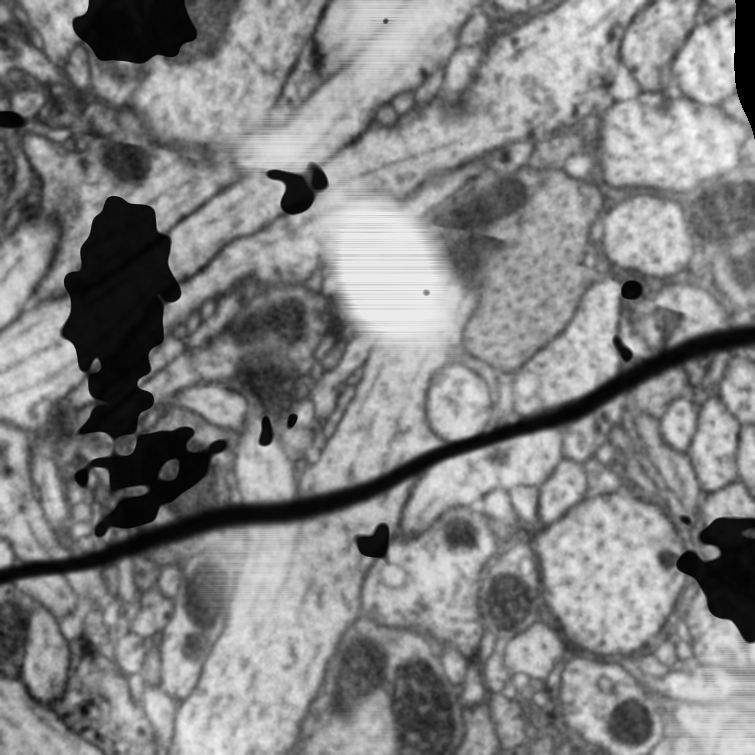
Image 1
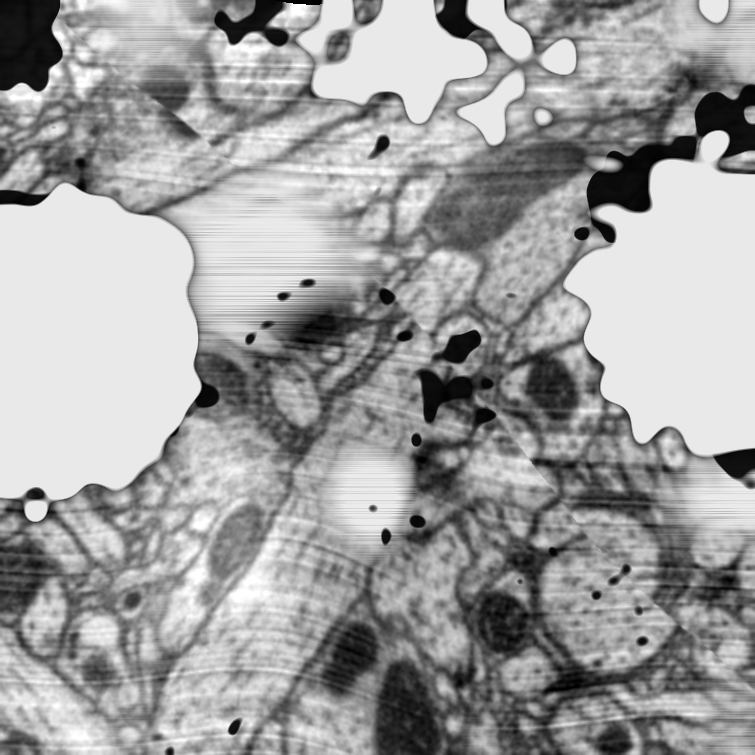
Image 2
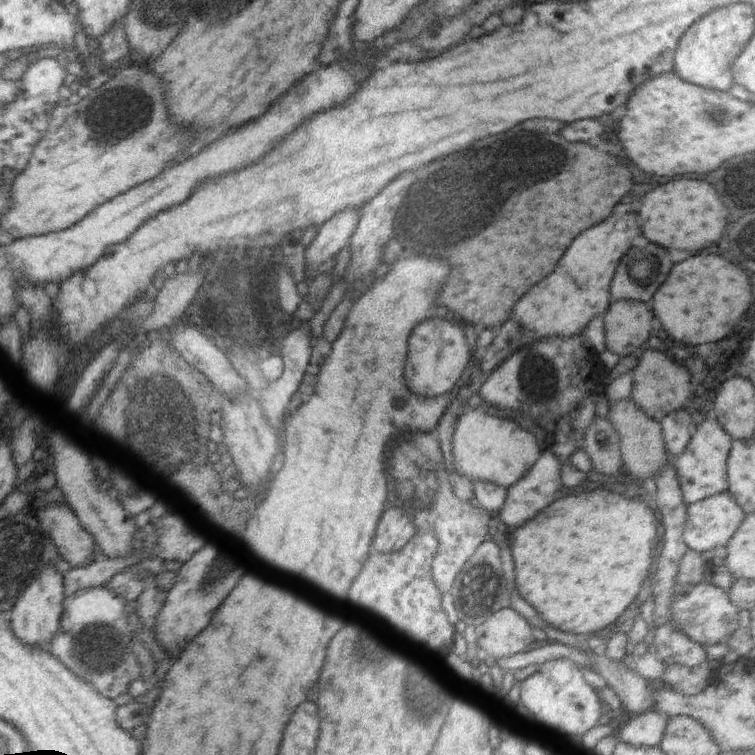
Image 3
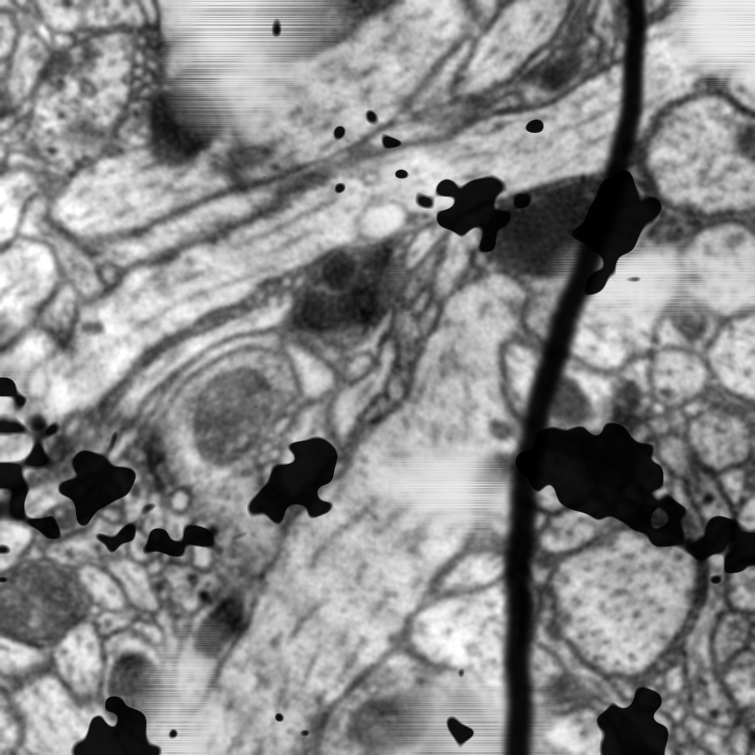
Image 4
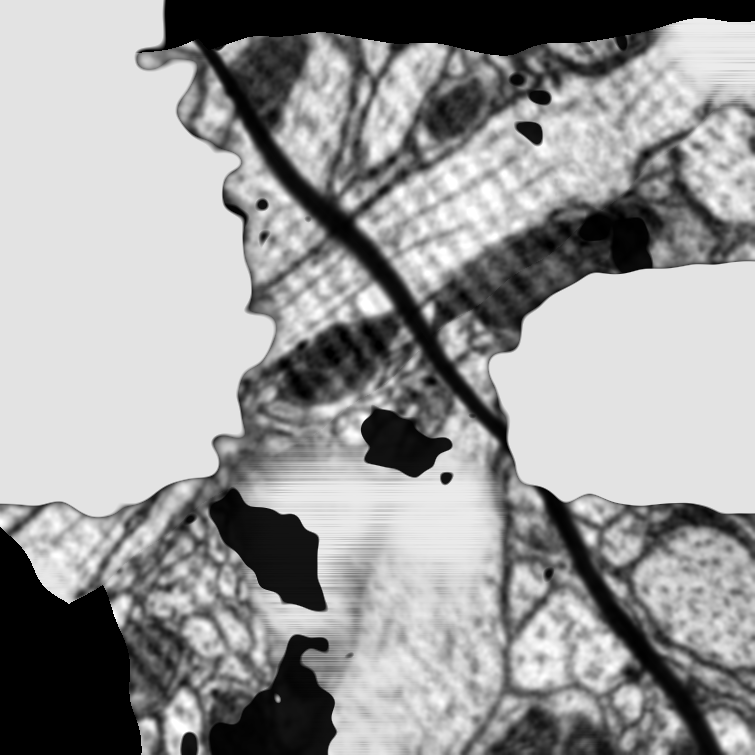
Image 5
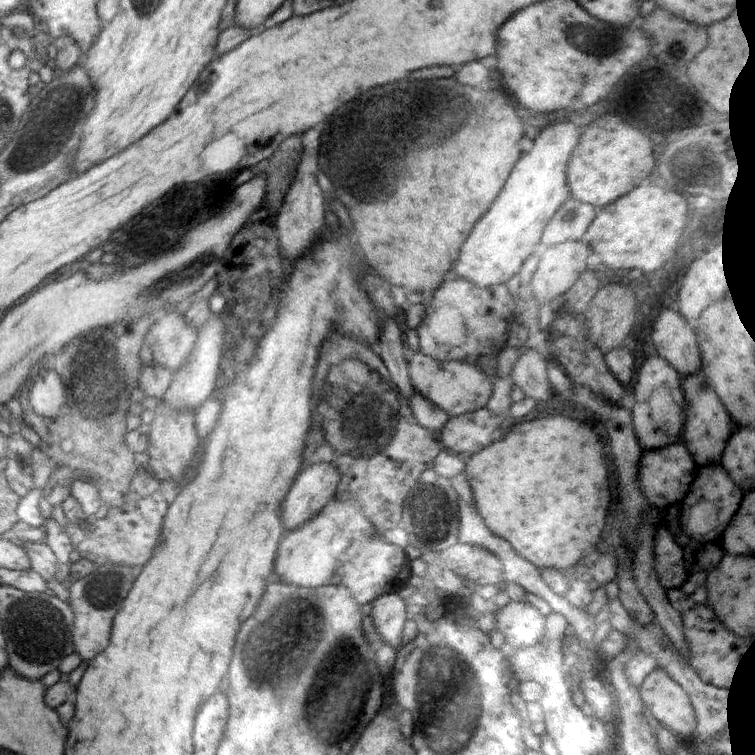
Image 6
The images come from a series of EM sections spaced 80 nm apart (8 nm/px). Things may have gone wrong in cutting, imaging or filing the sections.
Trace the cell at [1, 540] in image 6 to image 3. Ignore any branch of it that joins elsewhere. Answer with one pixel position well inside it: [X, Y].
[78, 549]

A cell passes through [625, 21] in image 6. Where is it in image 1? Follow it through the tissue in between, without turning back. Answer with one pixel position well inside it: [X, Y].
[650, 44]

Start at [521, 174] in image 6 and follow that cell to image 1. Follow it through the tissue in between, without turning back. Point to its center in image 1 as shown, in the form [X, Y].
[587, 359]

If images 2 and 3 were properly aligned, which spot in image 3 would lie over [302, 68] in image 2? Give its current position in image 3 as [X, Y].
[289, 62]

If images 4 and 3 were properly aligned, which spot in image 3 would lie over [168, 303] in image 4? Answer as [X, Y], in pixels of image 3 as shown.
[96, 298]

